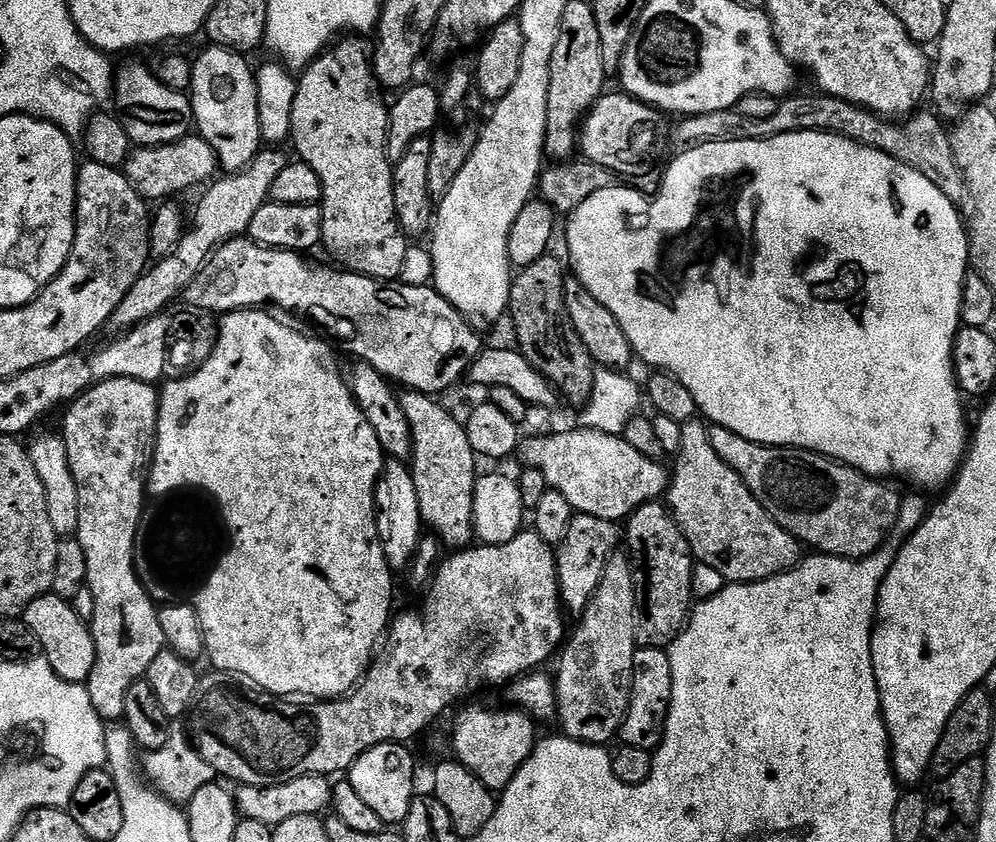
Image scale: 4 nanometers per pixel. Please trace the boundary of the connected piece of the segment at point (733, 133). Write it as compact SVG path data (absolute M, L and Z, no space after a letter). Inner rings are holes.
M789 94L780 100L778 110L770 114L770 118L746 118L733 109L718 110L710 114L685 116L677 119L668 140L672 143L673 153L687 152L710 142L730 142L731 140L765 140L771 136L781 136L791 132L834 132L845 136L859 144L870 146L874 150L882 150L914 170L926 174L946 198L954 202L965 199L966 185L955 154L952 150L952 138L945 121L935 111L917 110L907 118L897 122L895 119L879 116L868 108L859 108L856 104L846 102L842 98L834 98L823 94L816 96L796 96Z

